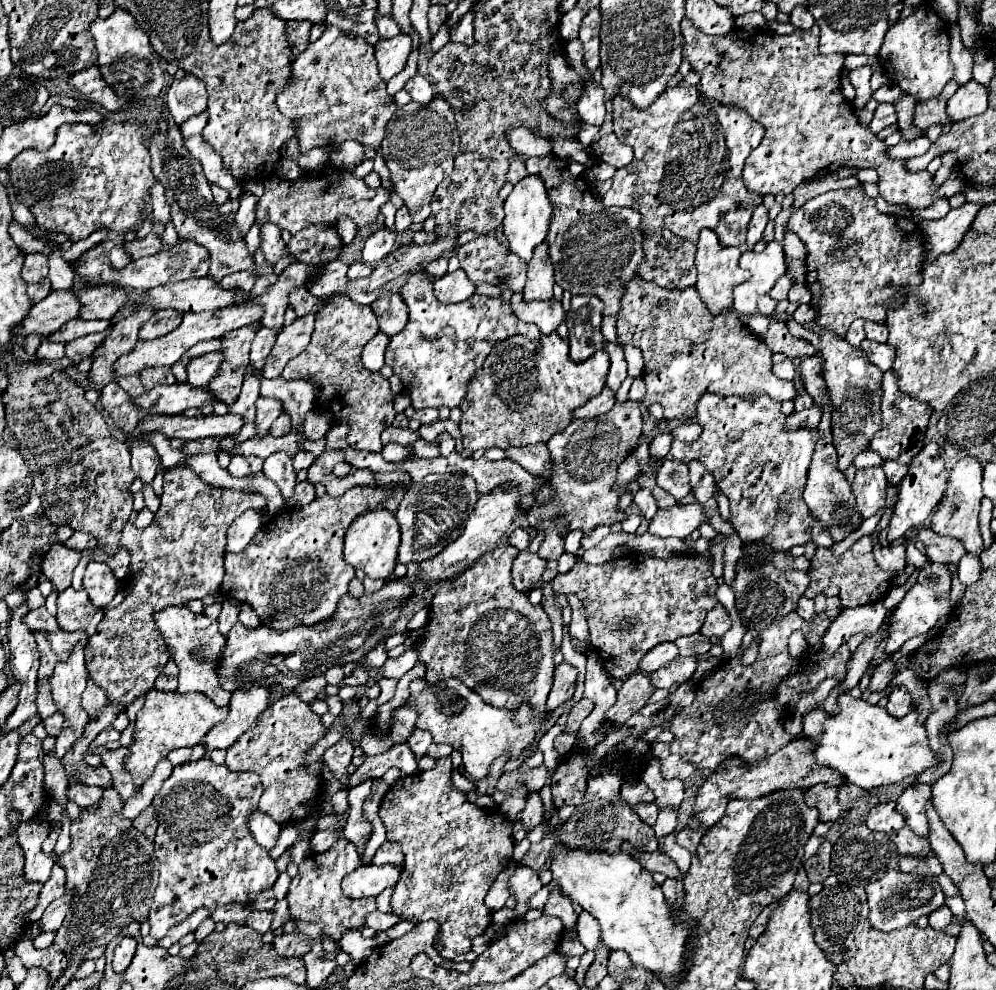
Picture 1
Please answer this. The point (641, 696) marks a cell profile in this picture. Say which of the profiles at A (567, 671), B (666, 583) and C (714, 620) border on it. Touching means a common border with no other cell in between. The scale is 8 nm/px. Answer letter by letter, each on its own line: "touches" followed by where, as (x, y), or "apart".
A: apart
B: touches (631, 674)
C: apart

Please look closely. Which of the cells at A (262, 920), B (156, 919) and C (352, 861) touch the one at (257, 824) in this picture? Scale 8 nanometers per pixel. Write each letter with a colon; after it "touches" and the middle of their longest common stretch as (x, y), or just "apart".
A: apart
B: touches (251, 833)
C: apart

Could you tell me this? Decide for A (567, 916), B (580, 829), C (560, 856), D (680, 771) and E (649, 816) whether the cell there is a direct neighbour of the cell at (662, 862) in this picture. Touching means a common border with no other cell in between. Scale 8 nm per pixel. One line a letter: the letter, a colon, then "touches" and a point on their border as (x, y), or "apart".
A: apart
B: touches (648, 851)
C: touches (643, 866)
D: apart
E: apart

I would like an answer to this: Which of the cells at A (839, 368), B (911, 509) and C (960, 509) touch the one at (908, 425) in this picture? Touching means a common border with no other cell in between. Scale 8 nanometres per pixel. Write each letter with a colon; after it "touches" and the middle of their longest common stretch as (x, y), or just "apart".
A: touches (880, 411)
B: touches (917, 453)
C: apart

